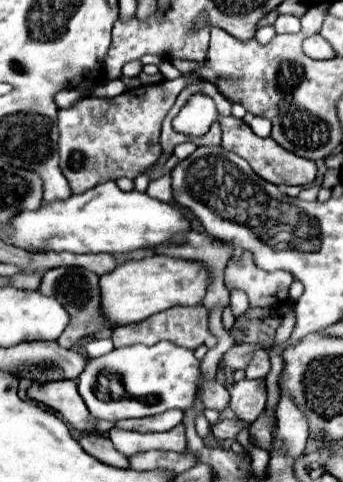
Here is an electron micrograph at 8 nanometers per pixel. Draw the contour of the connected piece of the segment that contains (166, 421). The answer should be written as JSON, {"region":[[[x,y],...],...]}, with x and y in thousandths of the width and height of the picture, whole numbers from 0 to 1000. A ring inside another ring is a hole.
{"region":[[[490,851],[461,863],[437,867],[402,867],[402,871],[350,871],[332,880],[332,888],[350,892],[397,892],[397,896],[484,896],[501,892],[513,880],[531,876],[531,855],[525,851]]]}

